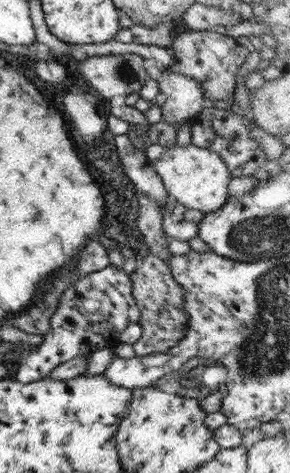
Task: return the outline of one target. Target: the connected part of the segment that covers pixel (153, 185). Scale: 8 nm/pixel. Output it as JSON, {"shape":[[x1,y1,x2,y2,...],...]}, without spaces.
{"shape":[[126,134,115,136,114,145,124,175,132,181,138,192,149,195,162,213,167,191,158,175,152,171,151,162,146,158,145,152,136,150]]}

